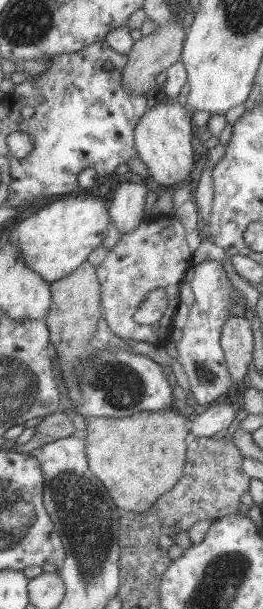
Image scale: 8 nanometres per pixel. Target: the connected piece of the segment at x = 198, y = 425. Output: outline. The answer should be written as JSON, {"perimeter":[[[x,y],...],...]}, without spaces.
{"perimeter":[[[215,404],[199,409],[196,417],[190,419],[190,438],[212,438],[215,433],[227,430],[237,417],[237,413],[238,411],[235,411],[231,405]]]}

